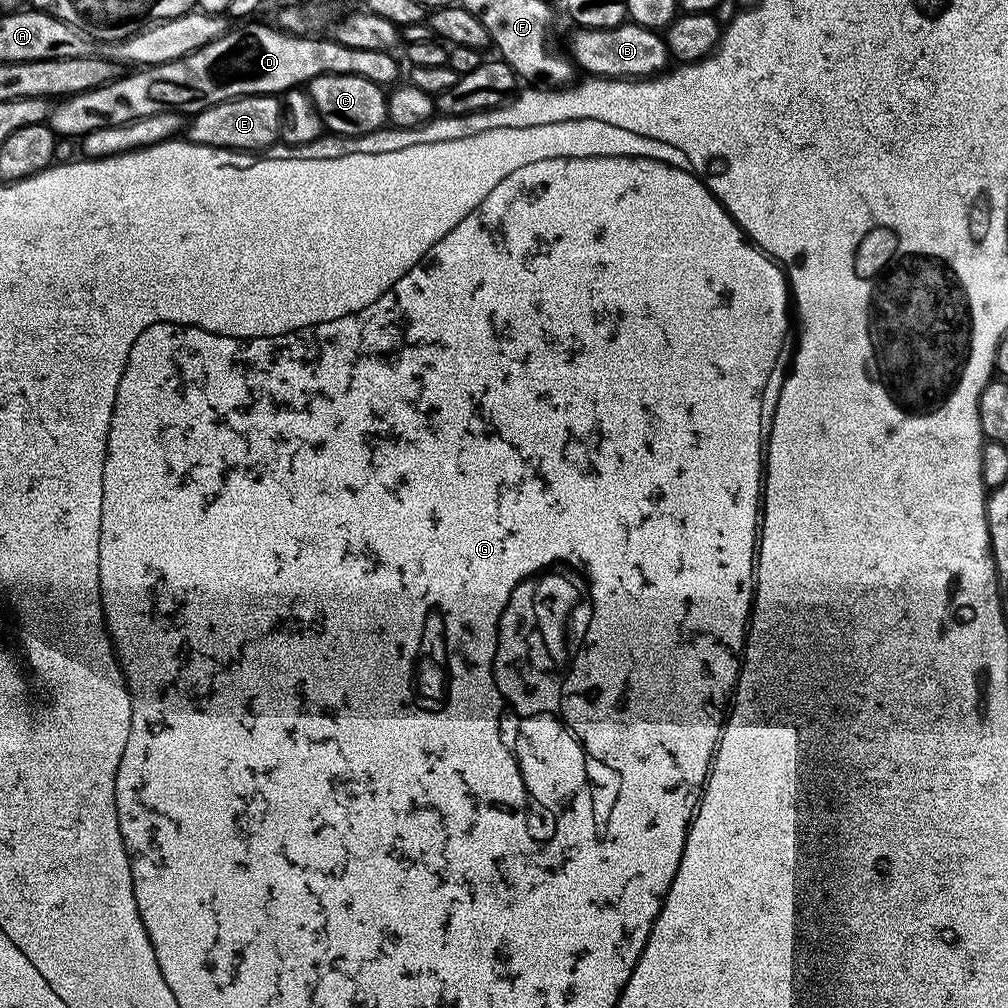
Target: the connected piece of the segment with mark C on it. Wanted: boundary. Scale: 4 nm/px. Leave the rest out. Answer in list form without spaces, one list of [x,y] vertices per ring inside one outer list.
[[[346,74],[315,76],[308,81],[306,93],[311,100],[313,110],[320,118],[320,123],[329,133],[337,137],[367,136],[370,132],[381,131],[389,123],[385,89],[364,76]]]

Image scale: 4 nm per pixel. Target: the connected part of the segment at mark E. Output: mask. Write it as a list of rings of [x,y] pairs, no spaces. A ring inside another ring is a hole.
[[[275,95],[246,96],[237,100],[228,100],[226,103],[218,103],[195,113],[191,124],[189,121],[186,134],[189,141],[194,144],[226,148],[232,151],[262,152],[279,141],[280,108],[281,101]]]

